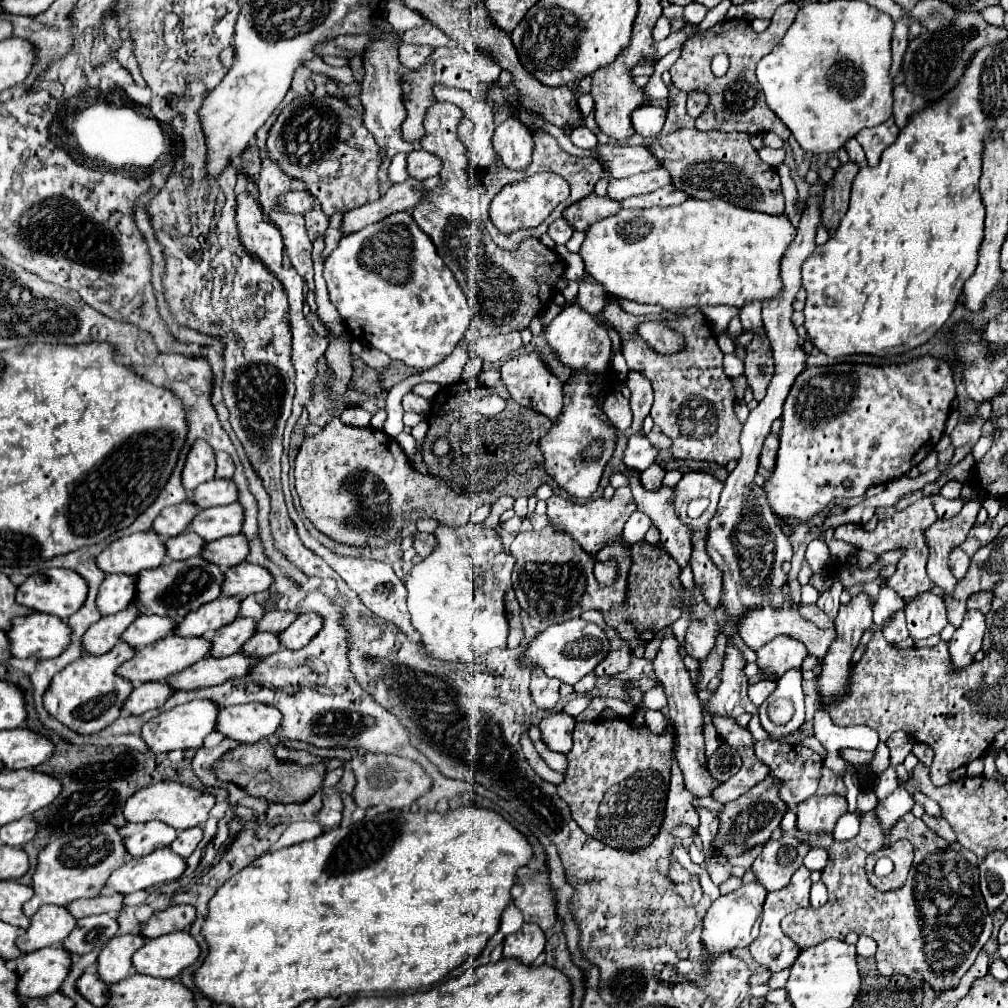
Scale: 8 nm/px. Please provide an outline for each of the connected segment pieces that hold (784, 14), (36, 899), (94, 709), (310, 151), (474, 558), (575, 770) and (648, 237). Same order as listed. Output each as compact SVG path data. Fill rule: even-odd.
M796 2L782 4L778 8L778 12L774 14L770 26L762 34L756 34L748 20L734 18L734 20L718 22L714 28L710 28L706 32L698 32L694 38L690 38L684 44L680 58L672 64L672 82L684 94L700 90L700 92L706 92L710 96L706 110L696 118L698 130L746 132L746 134L774 132L782 140L788 140L790 130L782 124L782 120L778 120L778 116L774 116L774 112L770 112L766 108L762 88L756 80L756 64L762 56L766 56L784 38L784 34L788 32L788 28L792 26L792 22L796 18L798 8L800 6ZM718 52L726 52L730 58L728 72L720 78L714 76L710 70L712 58Z
M104 822L98 826L86 826L74 834L66 834L50 842L38 854L38 868L34 872L34 896L24 904L24 914L32 916L44 904L68 906L80 898L96 898L106 886L110 874L120 868L128 858L124 838L118 832L118 826Z
M118 642L112 650L108 650L102 656L92 656L92 654L80 656L78 660L68 664L62 672L58 672L58 676L54 676L50 692L46 692L44 696L46 710L62 724L70 726L80 734L92 734L108 728L120 716L124 702L134 690L130 680L116 674L118 666L130 660L134 652L136 648L132 648L130 644Z
M308 98L306 102L300 104L300 100L294 100L286 108L282 108L278 120L274 122L270 134L268 134L268 156L280 164L280 168L292 176L302 180L308 190L314 194L316 200L322 204L322 212L326 216L332 216L334 212L346 214L348 210L358 208L360 204L368 204L378 200L378 164L380 164L380 152L378 146L374 144L374 138L370 132L364 128L362 118L358 116L356 110L348 106L346 100L340 98L322 98L314 100Z
M468 522L466 526L460 528L448 528L444 524L438 524L434 536L436 536L434 552L422 562L418 562L404 576L412 624L422 634L422 644L426 646L426 652L440 660L472 662L476 656L482 656L492 648L506 648L508 620L504 600L506 592L512 588L510 574L516 564L514 554L504 550L498 530L486 528L484 524Z
M628 718L578 722L574 728L574 746L566 754L568 770L564 772L564 782L556 786L558 794L572 808L572 818L578 826L594 840L628 852L642 850L654 842L664 820L674 746L676 732L672 724L668 724L662 734L652 734L648 726L634 726Z
M696 200L670 208L620 210L590 226L580 256L586 270L614 296L640 304L660 304L666 312L684 312L690 306L746 306L782 294L780 262L796 236L796 228L784 214L764 214L732 206L724 200Z

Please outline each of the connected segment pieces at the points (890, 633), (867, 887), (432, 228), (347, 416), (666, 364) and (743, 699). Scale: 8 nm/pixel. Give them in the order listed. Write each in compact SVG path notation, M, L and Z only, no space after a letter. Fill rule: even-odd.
M902 610L896 612L894 622L890 626L886 626L882 632L884 632L884 638L890 644L898 644L898 642L902 642L908 636L908 632L906 632L906 620L902 620Z
M874 810L864 812L860 818L860 832L856 838L850 840L836 840L830 832L802 832L794 830L794 836L798 840L808 842L810 846L820 846L826 848L828 852L828 864L822 870L822 882L828 888L828 902L822 908L804 908L790 912L782 920L782 930L786 936L790 936L800 948L808 948L814 944L820 944L824 940L836 938L844 940L848 932L864 934L876 940L878 950L876 950L876 967L882 976L892 976L892 974L904 974L912 978L922 978L928 982L934 990L948 990L954 988L960 978L968 972L968 968L974 964L982 944L992 934L992 916L986 908L986 902L980 894L978 886L978 858L974 852L964 850L959 843L947 842L937 836L921 818L916 818L912 813L905 814L892 826L892 829L886 834L878 824L878 818ZM907 839L914 846L914 864L910 868L908 880L904 886L882 892L876 890L868 882L868 876L865 870L866 856L872 850L878 850L884 846L894 843L894 840Z
M436 100L426 110L426 132L420 146L444 160L444 168L440 172L442 184L434 190L434 196L430 196L430 204L418 204L418 208L412 210L412 218L420 230L430 236L438 256L454 272L454 278L466 294L474 312L470 326L476 328L480 336L496 336L502 332L522 330L530 324L532 316L552 300L552 294L556 292L554 284L565 271L566 264L559 254L544 246L538 238L522 240L516 250L504 250L490 238L480 218L480 202L476 202L478 194L468 182L466 148L458 140L456 132L462 116L464 112L452 102Z
M346 408L340 416L340 420L348 426L370 426L372 414L362 410L362 408Z
M610 296L602 316L622 338L622 354L630 368L640 370L654 388L652 420L672 440L674 458L696 458L704 462L716 462L726 466L728 460L738 460L740 444L738 436L742 424L734 416L734 390L732 380L724 374L722 352L716 344L716 336L702 314L672 318L670 328L684 336L684 348L674 354L658 354L650 348L642 336L638 336L638 324L650 320L650 316L634 316L622 310L620 300Z
M730 642L726 644L726 656L724 656L724 668L722 668L722 684L718 686L716 694L706 702L708 712L714 714L722 714L722 716L740 716L744 712L758 712L758 708L750 702L746 688L748 688L748 680L742 674L746 660L742 656L742 652Z

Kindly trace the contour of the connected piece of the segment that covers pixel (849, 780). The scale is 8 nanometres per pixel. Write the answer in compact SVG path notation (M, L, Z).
M818 696L816 700L816 712L814 712L814 736L822 742L822 746L826 748L826 760L824 760L824 766L842 774L844 778L844 784L846 784L846 800L848 800L848 810L850 812L856 812L856 796L860 794L860 784L858 784L858 776L856 776L856 768L852 764L848 764L840 754L838 750L840 748L856 748L856 750L866 750L866 752L874 752L876 746L878 746L878 734L872 730L872 728L866 728L866 726L850 726L850 728L840 728L836 726L830 716L828 716L828 710L826 706L822 704L822 698Z

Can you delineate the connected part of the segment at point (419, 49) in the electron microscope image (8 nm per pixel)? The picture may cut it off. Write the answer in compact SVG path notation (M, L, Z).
M400 44L400 64L408 70L418 70L426 66L432 56L430 46L414 46L414 44Z

